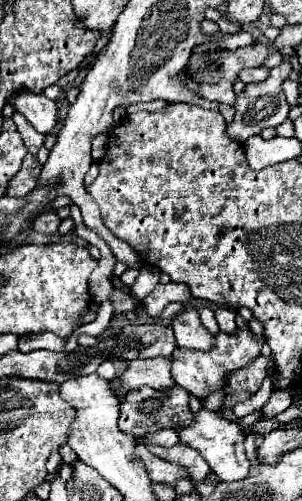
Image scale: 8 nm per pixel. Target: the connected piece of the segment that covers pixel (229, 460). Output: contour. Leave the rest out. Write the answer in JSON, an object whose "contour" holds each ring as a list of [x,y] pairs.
{"contour":[[[207,409],[199,411],[195,415],[195,423],[179,433],[179,441],[195,447],[203,455],[203,459],[209,463],[211,471],[215,471],[221,481],[239,481],[249,475],[251,465],[249,465],[249,459],[247,459],[245,447],[243,447],[243,443],[245,443],[243,429],[237,423],[223,419],[215,411],[207,411]]]}

